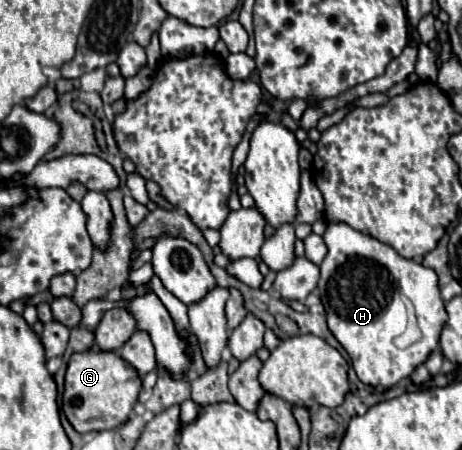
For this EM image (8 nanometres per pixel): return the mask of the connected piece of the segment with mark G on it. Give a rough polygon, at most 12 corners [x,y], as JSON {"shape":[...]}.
{"shape":[[117,353],[69,359],[63,413],[77,433],[129,417],[141,377]]}

